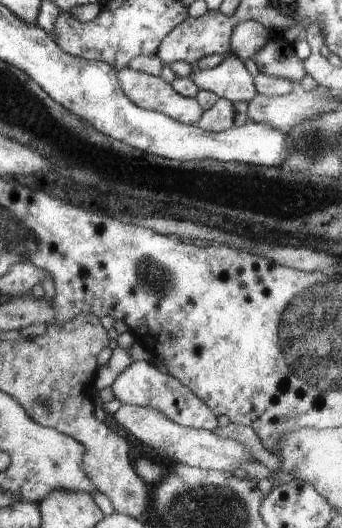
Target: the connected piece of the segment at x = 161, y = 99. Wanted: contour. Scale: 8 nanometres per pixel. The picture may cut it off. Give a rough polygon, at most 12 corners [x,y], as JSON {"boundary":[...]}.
{"boundary":[[116,72],[123,94],[143,110],[194,125],[203,109],[158,75]]}

